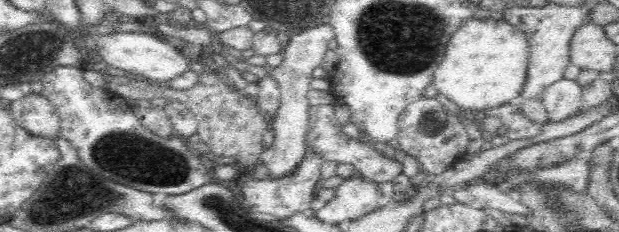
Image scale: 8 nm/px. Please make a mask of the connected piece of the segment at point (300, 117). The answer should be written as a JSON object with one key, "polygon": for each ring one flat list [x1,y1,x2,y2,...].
{"polygon":[[329,23,293,34,286,48,282,51,282,63,273,70,271,76,278,83,280,92,277,112,273,118,269,118,269,123,274,129,274,139,260,156,260,162,265,164,265,168,268,170,267,178,271,180,281,180,281,178,291,176,305,160,307,149,304,138,308,129,310,104,307,95,312,90,310,86,311,73,317,66,321,66,325,52,328,50,327,44,332,38,334,38,334,30]]}

